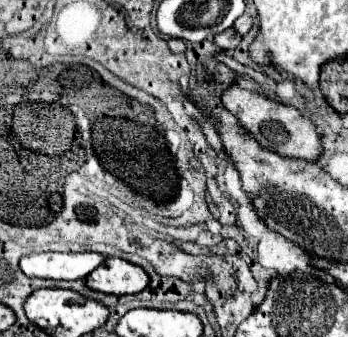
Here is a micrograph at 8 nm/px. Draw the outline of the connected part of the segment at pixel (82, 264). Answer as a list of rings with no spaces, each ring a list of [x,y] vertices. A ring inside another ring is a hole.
[[[96,251],[82,253],[38,253],[20,259],[20,267],[28,277],[42,279],[84,279],[92,273],[106,255]]]

